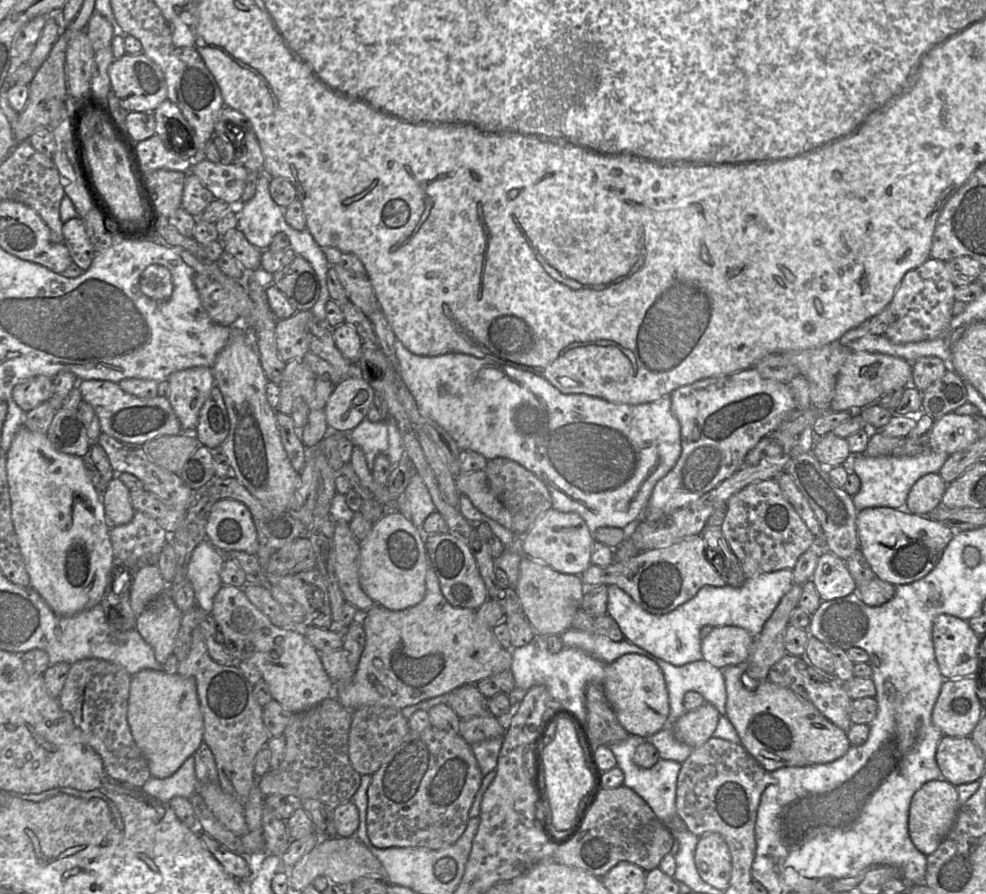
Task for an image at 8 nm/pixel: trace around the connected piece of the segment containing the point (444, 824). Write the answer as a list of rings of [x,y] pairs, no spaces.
[[[430,726],[421,732],[409,731],[400,745],[372,775],[367,791],[367,835],[380,849],[390,847],[427,847],[439,850],[454,844],[466,829],[469,810],[481,786],[483,775],[472,747],[459,733]]]

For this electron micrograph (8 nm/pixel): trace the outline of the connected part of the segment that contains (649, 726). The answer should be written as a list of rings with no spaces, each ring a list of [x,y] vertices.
[[[625,654],[606,665],[603,681],[606,698],[619,723],[632,735],[651,736],[668,724],[669,695],[664,674],[658,664],[640,654]]]

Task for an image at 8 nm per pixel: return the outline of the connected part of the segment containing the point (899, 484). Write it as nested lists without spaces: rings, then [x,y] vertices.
[[[929,448],[916,456],[854,456],[844,465],[847,465],[849,471],[855,472],[861,480],[859,492],[852,497],[856,510],[859,512],[873,507],[905,508],[907,496],[915,482],[926,474],[939,473],[948,457],[949,454],[936,453]]]

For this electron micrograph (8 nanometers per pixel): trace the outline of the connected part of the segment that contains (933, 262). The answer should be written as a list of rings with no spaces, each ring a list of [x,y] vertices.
[[[929,258],[917,268],[906,273],[888,305],[894,315],[894,321],[884,333],[886,338],[896,344],[906,344],[930,340],[940,336],[947,329],[953,317],[952,308],[956,301],[954,297],[955,289],[956,286],[951,279],[946,263],[938,259]]]

